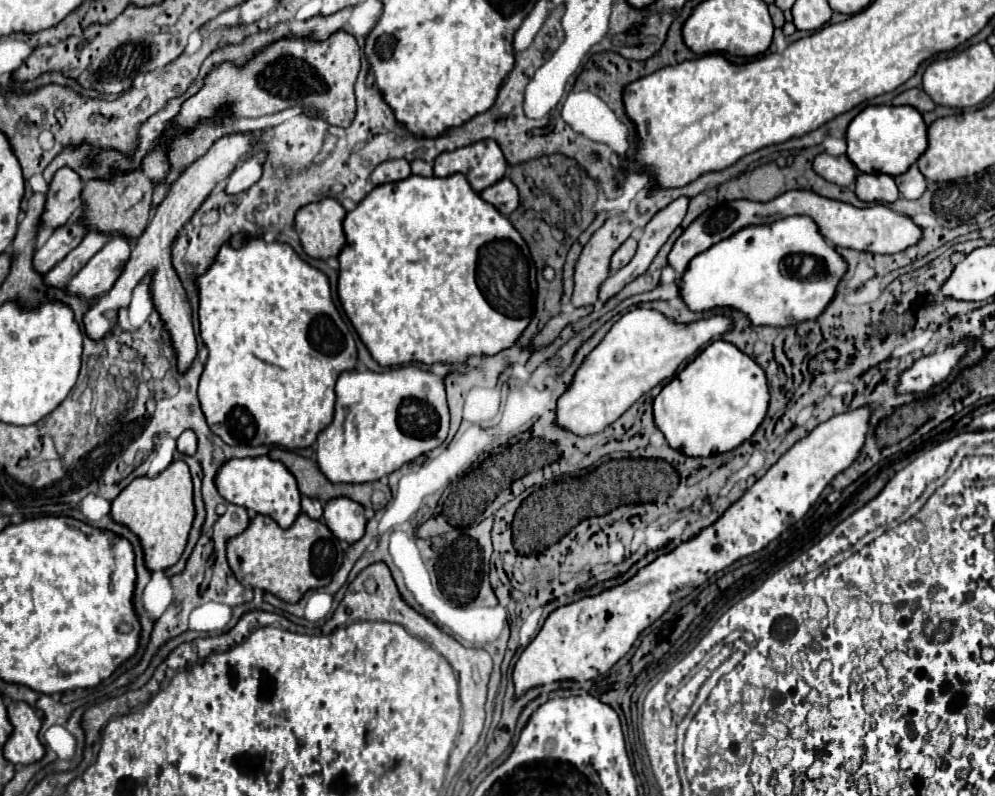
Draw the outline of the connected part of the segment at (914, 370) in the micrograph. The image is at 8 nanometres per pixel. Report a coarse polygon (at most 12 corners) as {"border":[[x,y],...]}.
{"border":[[968,344],[920,358],[900,374],[898,392],[928,392],[942,382]]}

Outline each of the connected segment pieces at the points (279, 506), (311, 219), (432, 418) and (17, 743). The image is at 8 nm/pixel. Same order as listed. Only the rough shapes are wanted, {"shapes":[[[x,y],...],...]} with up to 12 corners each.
{"shapes":[[[268,456],[234,458],[216,474],[230,504],[290,528],[296,478]],[[334,198],[304,206],[296,232],[312,258],[338,258],[346,210]],[[344,372],[316,440],[330,482],[380,480],[448,436],[442,376]],[[26,702],[6,708],[14,732],[4,746],[12,764],[34,764],[46,748],[42,720]]]}

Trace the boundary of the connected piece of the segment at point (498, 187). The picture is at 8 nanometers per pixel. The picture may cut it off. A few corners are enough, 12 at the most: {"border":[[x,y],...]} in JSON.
{"border":[[502,178],[480,196],[504,216],[520,204],[512,180]]}

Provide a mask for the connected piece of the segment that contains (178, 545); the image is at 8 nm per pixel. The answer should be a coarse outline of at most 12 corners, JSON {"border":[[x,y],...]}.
{"border":[[176,460],[134,478],[112,502],[146,552],[174,566],[196,518],[192,476]]}

